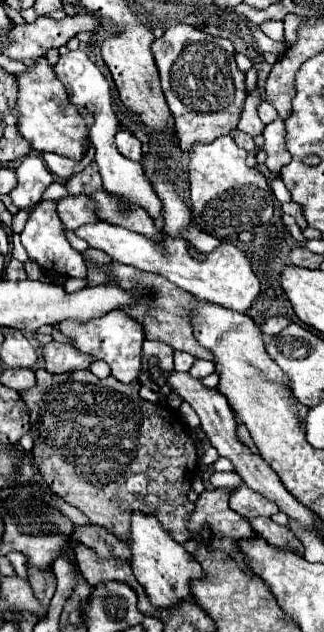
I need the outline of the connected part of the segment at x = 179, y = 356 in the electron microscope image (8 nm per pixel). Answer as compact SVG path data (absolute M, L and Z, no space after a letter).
M175 353L175 369L177 371L189 371L195 363L195 357L189 353Z

